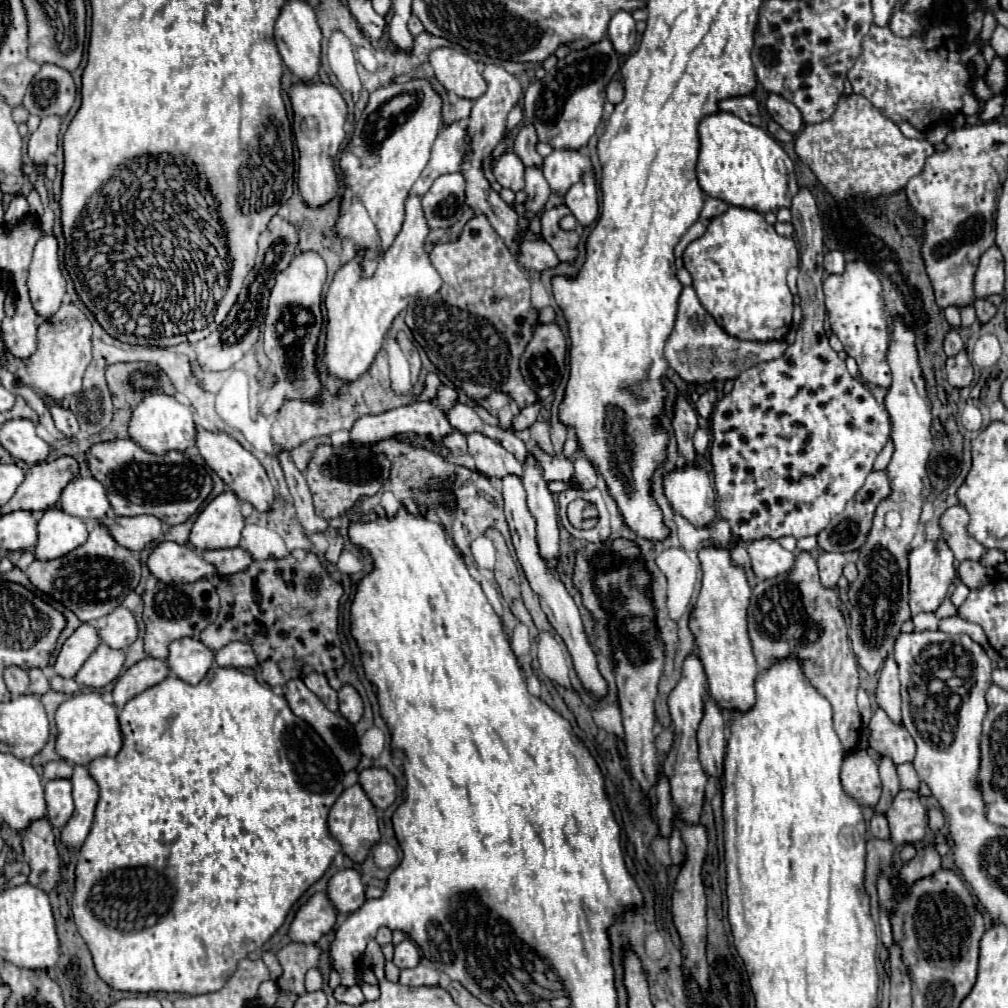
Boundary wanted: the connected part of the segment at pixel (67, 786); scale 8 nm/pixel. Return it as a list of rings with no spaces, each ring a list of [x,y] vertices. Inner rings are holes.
[[[70,779],[48,781],[44,783],[44,791],[46,791],[46,805],[48,805],[48,821],[54,827],[64,827],[74,813]]]

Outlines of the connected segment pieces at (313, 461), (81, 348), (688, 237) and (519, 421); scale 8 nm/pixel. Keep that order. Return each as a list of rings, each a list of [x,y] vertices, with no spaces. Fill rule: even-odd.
[[[346,443],[342,447],[332,447],[332,445],[318,445],[312,451],[308,469],[304,473],[316,513],[324,519],[338,519],[346,513],[352,511],[352,507],[362,501],[364,497],[376,495],[384,481],[390,477],[390,459],[384,453],[376,453],[368,445],[360,443]]]
[[[62,303],[60,309],[38,327],[38,353],[30,357],[20,379],[34,391],[42,391],[54,401],[62,401],[70,393],[82,389],[82,375],[92,361],[92,323],[74,303]]]
[[[696,221],[696,223],[694,223],[694,225],[692,225],[688,231],[686,231],[686,235],[682,237],[682,241],[676,245],[676,251],[674,251],[674,253],[676,253],[676,257],[680,257],[680,255],[682,255],[682,251],[684,251],[684,249],[686,249],[686,247],[688,247],[692,241],[696,241],[696,239],[698,239],[698,237],[700,237],[704,231],[706,231],[704,223]]]
[[[536,401],[534,405],[522,409],[522,411],[514,417],[514,429],[526,429],[526,427],[530,427],[530,425],[536,421],[536,417],[538,417],[540,407],[542,407],[542,401]]]

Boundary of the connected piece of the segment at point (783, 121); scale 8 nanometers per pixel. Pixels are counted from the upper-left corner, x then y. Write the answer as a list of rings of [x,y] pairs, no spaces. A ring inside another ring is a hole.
[[[770,93],[768,99],[766,99],[766,111],[788,133],[798,135],[802,131],[802,117],[800,117],[798,107],[794,103],[786,101],[784,97]]]

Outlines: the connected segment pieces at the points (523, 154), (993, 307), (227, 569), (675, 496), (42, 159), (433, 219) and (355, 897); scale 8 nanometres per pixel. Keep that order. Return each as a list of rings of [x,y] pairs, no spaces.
[[[524,125],[514,141],[514,153],[518,153],[518,157],[522,159],[522,163],[526,167],[530,165],[542,165],[542,157],[536,153],[536,143],[538,143],[538,135],[536,129],[532,125]]]
[[[990,295],[990,297],[976,299],[976,301],[974,301],[974,309],[976,309],[978,319],[980,319],[982,323],[990,321],[990,319],[996,315],[1000,303],[1002,303],[1002,295]]]
[[[234,547],[234,549],[204,549],[204,551],[200,551],[200,555],[206,561],[210,561],[218,569],[220,575],[238,573],[252,563],[252,557],[240,547]]]
[[[686,465],[664,475],[664,495],[672,509],[696,527],[706,527],[716,517],[716,495],[708,473]]]
[[[50,115],[44,117],[40,127],[28,139],[28,157],[36,165],[46,165],[50,155],[58,149],[58,135],[60,135],[60,117]]]
[[[450,173],[434,181],[430,191],[422,197],[422,207],[430,229],[452,227],[460,221],[466,207],[466,179],[464,175]]]
[[[340,869],[328,881],[328,897],[340,913],[354,913],[366,901],[366,885],[356,869]]]

